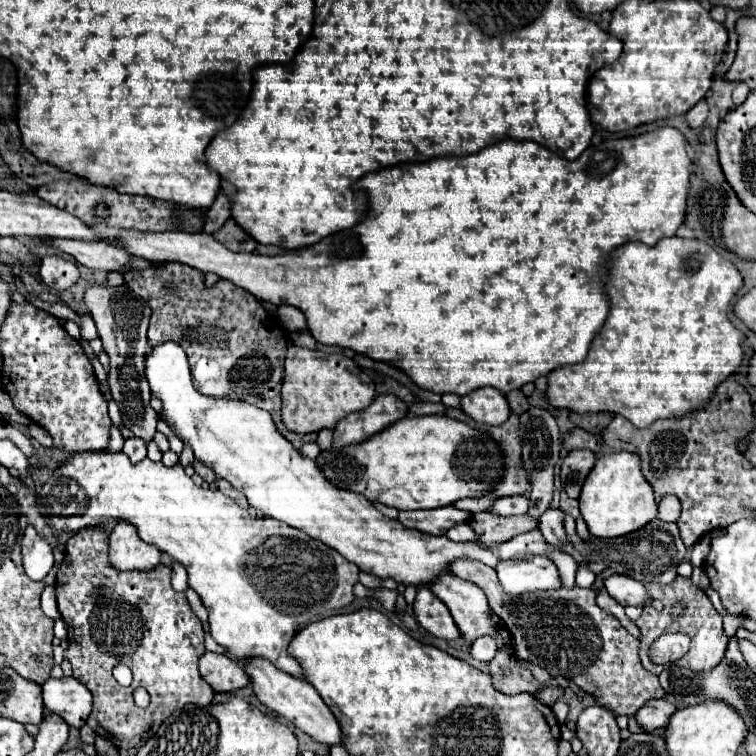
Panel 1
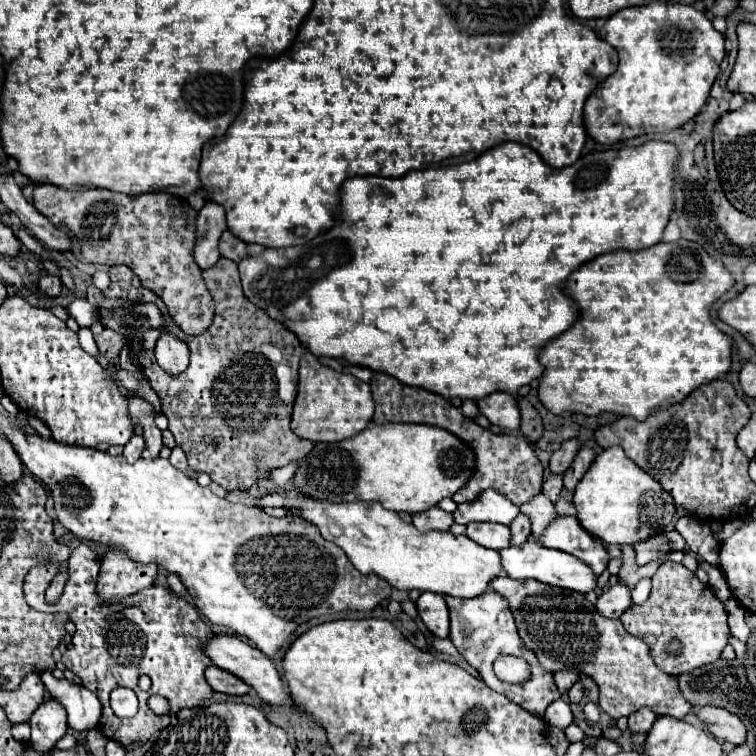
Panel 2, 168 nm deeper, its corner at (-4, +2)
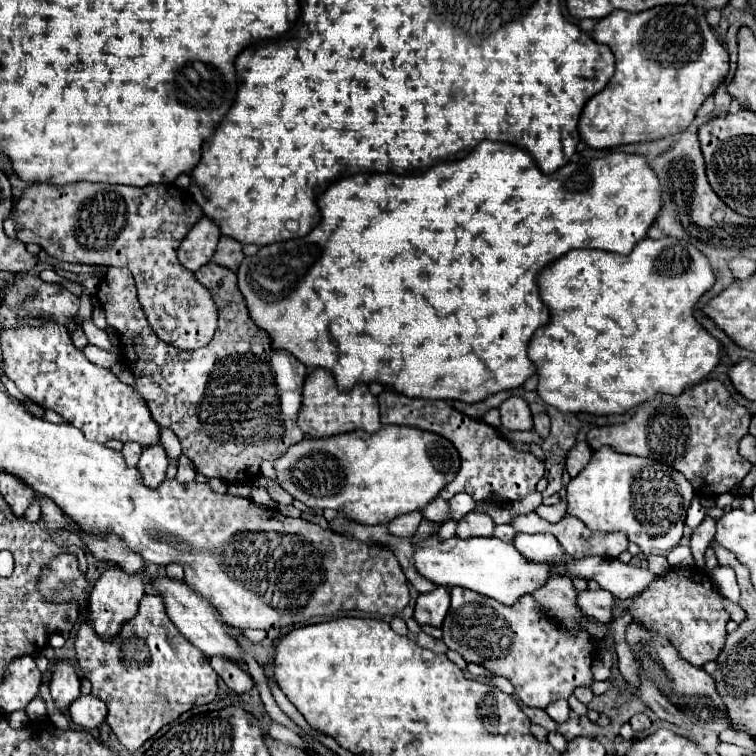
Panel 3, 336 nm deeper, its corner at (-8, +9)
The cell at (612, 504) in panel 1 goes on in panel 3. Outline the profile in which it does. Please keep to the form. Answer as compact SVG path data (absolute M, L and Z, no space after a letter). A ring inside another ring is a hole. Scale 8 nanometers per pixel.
M601 447L591 455L587 467L569 481L565 499L567 515L581 519L593 531L625 531L629 541L649 553L651 549L671 551L679 545L693 497L693 487L681 471L647 457L621 455L611 447ZM649 467L653 467L653 477L641 477L641 471Z

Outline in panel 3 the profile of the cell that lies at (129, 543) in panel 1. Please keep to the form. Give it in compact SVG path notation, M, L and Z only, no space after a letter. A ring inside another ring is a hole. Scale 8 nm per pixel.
M113 565L101 575L101 579L97 579L97 583L93 585L93 591L91 591L91 599L89 599L91 623L93 623L97 637L101 637L105 641L113 641L117 637L123 623L131 621L137 615L139 601L145 595L145 591L143 591L145 585L147 585L147 577L143 573L141 573L141 577L131 577L125 571L121 573L121 569L113 567Z

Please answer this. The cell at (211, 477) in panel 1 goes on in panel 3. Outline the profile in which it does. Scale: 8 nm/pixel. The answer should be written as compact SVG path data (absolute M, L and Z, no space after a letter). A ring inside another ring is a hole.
M215 263L203 265L199 271L195 271L195 277L213 295L213 301L219 309L219 327L215 331L215 337L207 347L195 349L195 351L179 351L173 345L161 343L153 329L149 327L143 309L137 301L137 289L135 281L129 273L129 269L117 269L111 267L99 285L97 297L105 311L107 324L119 333L119 349L121 349L121 361L131 369L135 377L135 387L147 401L153 419L165 427L171 429L181 447L183 453L193 461L195 469L203 473L205 477L217 477L225 483L251 483L261 461L275 461L279 459L291 445L299 443L305 435L297 427L297 413L301 407L301 387L307 375L307 369L293 357L289 357L289 363L285 367L285 375L275 375L273 365L265 357L253 355L253 345L257 345L259 339L255 335L265 335L261 329L251 321L243 295L237 289L237 275L225 267L219 267Z

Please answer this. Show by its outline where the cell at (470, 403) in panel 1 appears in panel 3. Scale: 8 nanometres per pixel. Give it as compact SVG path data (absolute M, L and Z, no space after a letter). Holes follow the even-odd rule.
M509 397L501 403L501 423L509 431L531 431L533 429L533 417L529 411L529 405L521 397Z

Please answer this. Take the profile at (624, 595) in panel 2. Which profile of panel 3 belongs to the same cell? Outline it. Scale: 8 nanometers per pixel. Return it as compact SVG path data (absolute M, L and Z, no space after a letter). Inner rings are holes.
M605 589L579 591L577 593L577 607L581 609L581 613L585 613L589 617L595 617L603 623L607 623L613 617L613 609L611 609L613 607L613 597Z

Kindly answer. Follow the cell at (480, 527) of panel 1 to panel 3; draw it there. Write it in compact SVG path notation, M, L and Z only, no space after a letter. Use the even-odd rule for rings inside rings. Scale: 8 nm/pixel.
M473 511L459 521L455 537L491 537L493 529L495 529L495 523L491 517L487 517L485 513Z

